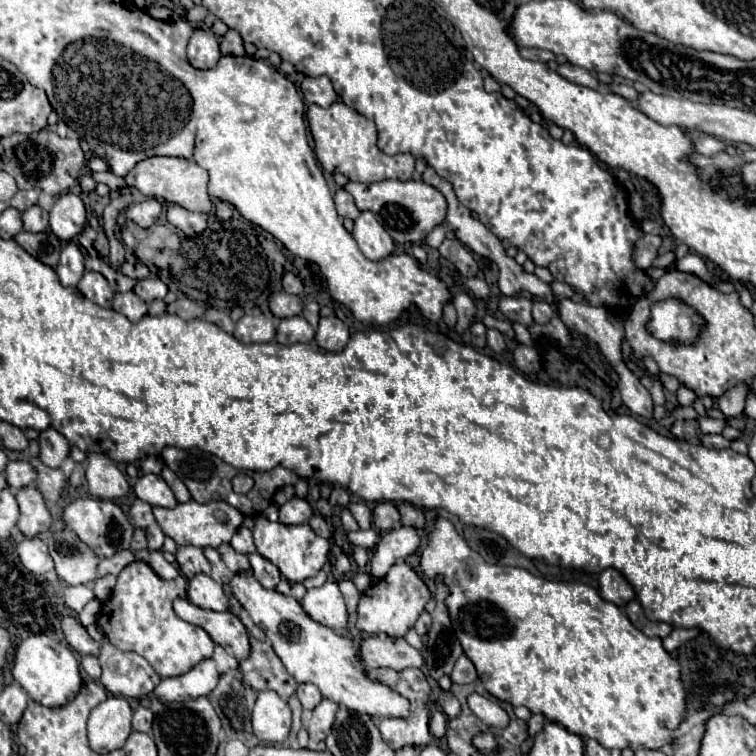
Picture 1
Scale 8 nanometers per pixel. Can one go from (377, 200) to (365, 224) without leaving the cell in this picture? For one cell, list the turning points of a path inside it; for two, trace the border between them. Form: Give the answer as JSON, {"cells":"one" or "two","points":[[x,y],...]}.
{"cells":"two","points":[[361,213],[364,211],[372,212],[376,221],[379,221],[384,226],[384,229],[390,234],[390,237],[392,237],[396,244]]}

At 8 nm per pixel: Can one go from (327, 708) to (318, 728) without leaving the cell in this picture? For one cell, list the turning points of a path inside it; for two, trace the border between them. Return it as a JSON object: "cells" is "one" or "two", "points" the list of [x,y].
{"cells":"one","points":[[325,719]]}

